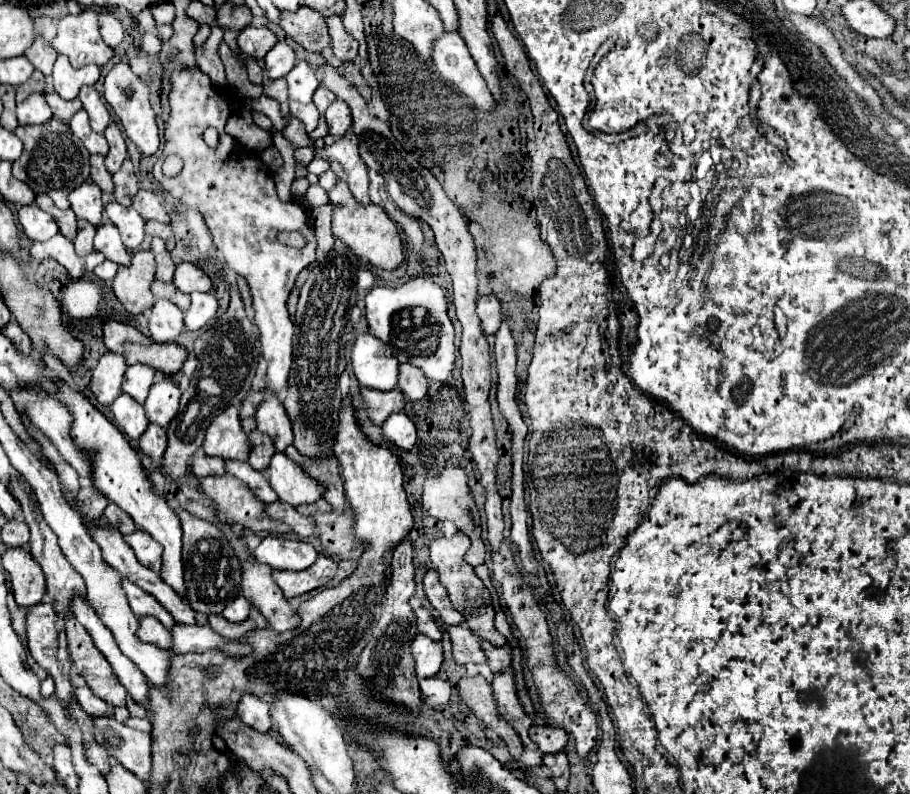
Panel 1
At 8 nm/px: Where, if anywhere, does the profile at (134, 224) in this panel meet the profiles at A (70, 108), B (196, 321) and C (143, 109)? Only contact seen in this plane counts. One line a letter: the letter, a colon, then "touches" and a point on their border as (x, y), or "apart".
A: apart
B: apart
C: apart

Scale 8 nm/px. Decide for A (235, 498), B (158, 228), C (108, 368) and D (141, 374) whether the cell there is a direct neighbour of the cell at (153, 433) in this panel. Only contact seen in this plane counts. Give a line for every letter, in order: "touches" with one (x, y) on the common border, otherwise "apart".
A: apart
B: apart
C: apart
D: apart

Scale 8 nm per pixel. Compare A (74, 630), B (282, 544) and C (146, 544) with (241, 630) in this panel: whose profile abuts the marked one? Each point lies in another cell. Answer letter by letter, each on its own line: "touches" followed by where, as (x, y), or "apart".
A: apart
B: apart
C: apart

